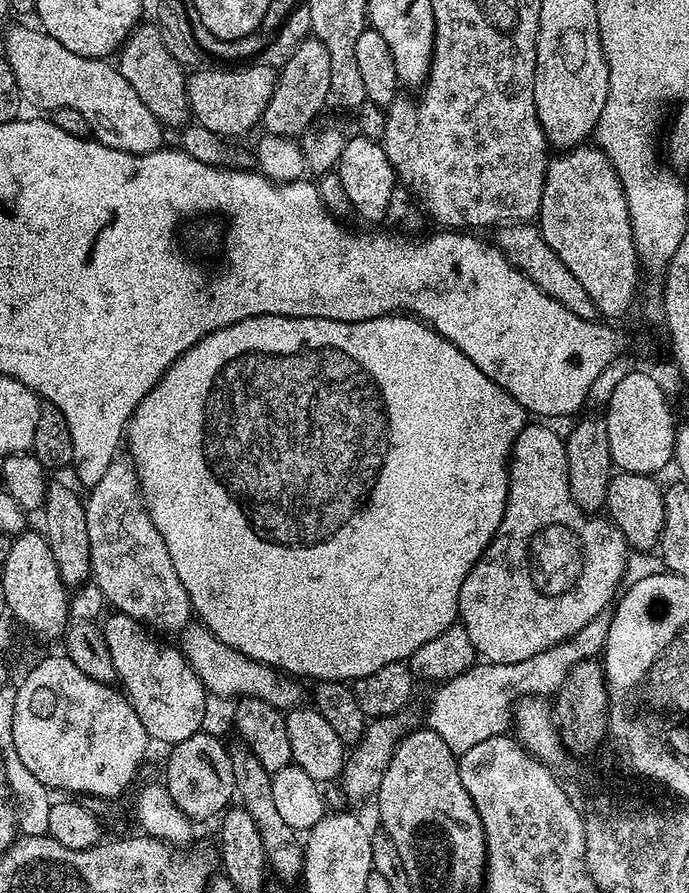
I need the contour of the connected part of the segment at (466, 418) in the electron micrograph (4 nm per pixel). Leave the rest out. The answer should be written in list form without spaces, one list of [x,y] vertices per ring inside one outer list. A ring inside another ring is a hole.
[[[393,314],[393,315],[390,315],[390,316],[379,316],[379,317],[378,317],[378,318],[374,318],[374,319],[373,319],[373,320],[363,320],[363,321],[362,321],[362,322],[342,322],[342,321],[341,321],[341,320],[327,320],[327,319],[326,319],[326,318],[290,318],[290,317],[289,317],[289,316],[251,316],[251,317],[250,317],[250,318],[246,318],[246,319],[245,319],[245,320],[239,320],[239,321],[238,321],[238,322],[237,322],[237,324],[231,324],[231,325],[230,325],[230,326],[226,326],[226,327],[225,327],[225,328],[219,328],[219,329],[218,329],[218,330],[214,330],[214,331],[213,331],[213,332],[209,332],[209,333],[208,333],[208,335],[206,335],[206,336],[204,336],[204,337],[202,337],[202,338],[201,338],[201,339],[200,339],[200,341],[198,341],[198,343],[197,343],[197,344],[195,344],[195,345],[194,345],[194,346],[190,346],[190,350],[186,350],[186,351],[185,351],[185,352],[184,352],[184,353],[182,353],[182,355],[180,355],[180,356],[179,356],[179,357],[178,357],[178,359],[177,359],[177,360],[175,360],[175,362],[173,362],[173,364],[172,364],[172,365],[171,365],[171,366],[169,366],[169,368],[167,368],[167,369],[166,369],[166,370],[165,370],[165,372],[164,372],[164,376],[163,376],[163,377],[162,377],[162,379],[160,379],[160,381],[159,381],[159,382],[157,382],[157,384],[155,384],[155,385],[154,385],[154,386],[153,386],[153,388],[152,388],[152,389],[151,389],[151,390],[150,390],[150,394],[146,394],[146,398],[142,398],[142,402],[141,402],[141,403],[140,403],[140,404],[139,404],[139,406],[137,406],[137,407],[136,407],[136,409],[135,409],[135,410],[133,410],[133,411],[132,411],[132,418],[131,418],[131,420],[129,420],[129,421],[128,421],[128,426],[127,426],[127,429],[126,429],[126,441],[127,441],[127,440],[128,440],[128,448],[129,448],[129,450],[130,450],[130,451],[132,451],[132,456],[131,456],[131,455],[130,455],[130,463],[131,463],[131,465],[132,465],[132,467],[133,467],[133,468],[135,468],[135,470],[136,470],[136,477],[137,477],[137,478],[138,478],[138,479],[139,479],[139,480],[140,480],[140,494],[141,494],[141,496],[143,496],[143,498],[144,498],[144,506],[145,506],[145,508],[147,508],[147,509],[148,509],[148,513],[149,513],[149,514],[150,514],[150,518],[151,518],[151,519],[152,519],[152,521],[153,521],[153,522],[154,522],[154,526],[158,526],[158,534],[162,534],[162,538],[163,538],[163,539],[164,539],[164,541],[165,541],[165,542],[166,542],[166,550],[170,550],[170,562],[174,562],[174,570],[178,570],[178,578],[182,578],[182,586],[186,586],[186,594],[187,594],[187,595],[188,595],[188,597],[189,597],[189,598],[190,598],[190,602],[191,602],[191,603],[192,603],[192,611],[193,611],[193,613],[195,613],[195,615],[196,615],[196,616],[197,616],[197,617],[198,617],[198,620],[199,620],[199,623],[201,623],[201,624],[203,624],[203,625],[204,625],[204,627],[206,627],[206,628],[209,628],[209,629],[210,629],[210,631],[211,631],[211,632],[213,632],[213,634],[215,634],[215,635],[216,635],[216,637],[218,637],[218,639],[219,639],[219,640],[220,640],[220,641],[221,641],[221,642],[223,642],[223,643],[224,643],[224,644],[225,644],[225,645],[226,645],[226,646],[230,646],[230,647],[231,647],[231,648],[237,648],[237,650],[239,650],[239,651],[240,651],[240,652],[241,652],[241,653],[242,653],[242,654],[246,654],[246,655],[247,655],[247,656],[249,656],[249,657],[250,657],[250,658],[254,658],[254,659],[255,659],[255,660],[257,660],[257,661],[258,661],[258,662],[262,662],[262,663],[263,663],[263,664],[268,664],[268,665],[269,665],[269,666],[270,666],[270,667],[272,667],[272,668],[275,668],[275,669],[277,669],[277,670],[279,670],[279,671],[281,671],[281,672],[283,672],[283,673],[285,673],[285,674],[291,674],[291,675],[292,675],[292,676],[293,676],[293,677],[296,677],[296,678],[305,678],[305,677],[304,677],[304,676],[309,676],[309,678],[310,678],[310,679],[312,679],[312,682],[319,682],[319,681],[322,681],[322,680],[343,680],[343,681],[345,681],[345,682],[355,682],[355,681],[358,681],[358,680],[360,680],[360,679],[362,679],[362,678],[363,678],[363,676],[369,676],[369,675],[370,675],[370,674],[374,674],[374,670],[382,670],[382,666],[390,666],[390,662],[404,662],[404,661],[407,661],[407,659],[408,659],[408,657],[410,657],[410,656],[411,656],[411,655],[412,655],[412,654],[414,654],[414,652],[415,652],[415,651],[416,651],[416,650],[418,650],[418,648],[419,648],[419,647],[420,647],[420,646],[423,646],[423,645],[425,645],[425,643],[426,643],[426,642],[430,642],[430,640],[431,640],[431,639],[434,639],[434,638],[438,638],[438,637],[439,637],[439,635],[440,635],[440,634],[442,634],[442,633],[443,633],[443,632],[444,632],[444,631],[445,631],[445,630],[447,630],[447,628],[448,628],[448,627],[450,627],[450,626],[451,626],[451,625],[452,625],[452,624],[454,624],[454,623],[457,623],[457,620],[458,620],[458,613],[459,613],[459,610],[460,610],[460,591],[461,591],[461,590],[462,590],[462,582],[466,582],[466,578],[467,578],[467,577],[468,577],[468,575],[469,575],[469,574],[470,574],[470,570],[471,570],[471,569],[472,569],[472,568],[473,568],[473,567],[474,567],[474,566],[475,566],[475,565],[476,565],[476,563],[477,563],[477,562],[478,562],[478,558],[479,558],[479,557],[480,557],[480,555],[481,555],[481,554],[482,554],[482,553],[483,553],[483,552],[484,552],[484,551],[485,551],[485,550],[487,550],[487,549],[488,549],[488,543],[489,543],[489,542],[491,542],[491,541],[492,541],[492,539],[493,539],[493,538],[494,538],[494,534],[495,534],[495,533],[496,533],[496,531],[497,531],[497,530],[498,530],[498,526],[499,526],[499,525],[500,525],[500,523],[501,523],[501,522],[502,522],[502,518],[503,518],[503,517],[504,517],[504,511],[505,511],[505,510],[506,510],[506,506],[507,506],[507,505],[508,505],[508,482],[507,482],[507,479],[506,479],[506,457],[507,457],[507,456],[508,456],[508,455],[509,455],[509,453],[511,453],[511,451],[512,451],[512,443],[513,443],[513,442],[514,442],[514,441],[516,441],[516,435],[518,435],[518,434],[519,434],[519,432],[522,432],[522,431],[525,431],[525,428],[526,428],[526,424],[524,424],[524,419],[526,419],[526,413],[525,413],[525,411],[524,411],[524,408],[523,408],[523,407],[522,407],[522,406],[521,406],[521,405],[520,405],[520,404],[519,404],[519,402],[518,402],[518,401],[516,401],[516,400],[515,400],[515,399],[514,399],[514,398],[513,398],[513,397],[512,397],[512,396],[511,396],[511,395],[510,395],[510,394],[506,394],[506,390],[502,390],[502,386],[498,386],[498,385],[497,385],[497,384],[496,384],[496,383],[494,383],[494,382],[493,382],[493,381],[492,381],[492,380],[491,380],[491,379],[490,379],[490,378],[486,378],[486,374],[482,374],[482,370],[478,370],[478,366],[474,366],[474,362],[470,362],[470,358],[466,358],[466,354],[462,354],[462,353],[461,353],[461,352],[459,352],[459,351],[458,351],[458,350],[457,350],[457,349],[456,349],[456,347],[455,347],[455,346],[454,346],[454,345],[452,345],[452,343],[451,343],[451,342],[450,342],[450,341],[449,341],[449,340],[447,340],[447,339],[446,339],[446,338],[442,338],[442,337],[441,337],[441,336],[439,336],[439,335],[438,335],[438,334],[437,334],[437,332],[436,332],[436,331],[435,331],[435,330],[434,330],[434,329],[432,329],[432,328],[430,328],[430,327],[428,327],[428,325],[427,325],[427,324],[425,324],[425,323],[423,323],[423,322],[421,322],[421,321],[419,321],[419,320],[417,320],[417,319],[415,319],[415,318],[413,318],[413,317],[412,317],[412,316],[411,316],[411,315],[408,315],[408,314]]]

